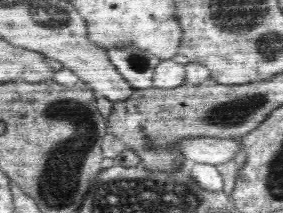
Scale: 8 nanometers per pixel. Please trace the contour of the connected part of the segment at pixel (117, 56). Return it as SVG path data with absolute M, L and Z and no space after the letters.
M134 45L113 47L107 54L117 72L133 86L133 89L153 87L153 73L160 65L160 60L155 55L142 51Z

